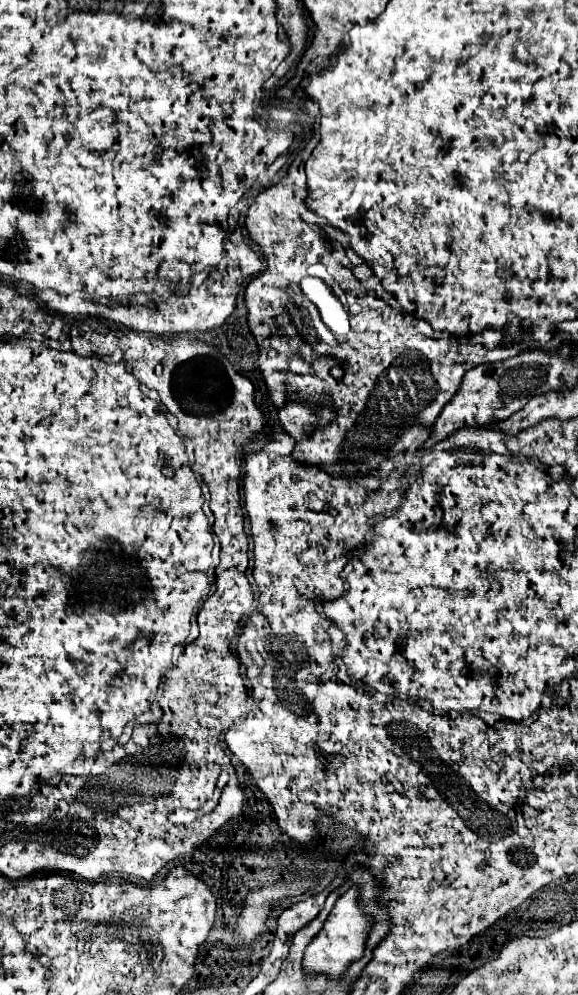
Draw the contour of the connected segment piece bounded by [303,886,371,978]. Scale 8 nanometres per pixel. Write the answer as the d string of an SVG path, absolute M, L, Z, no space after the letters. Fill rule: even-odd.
M353 886L333 906L329 918L325 920L325 926L321 928L321 932L313 938L313 942L305 950L303 966L307 972L327 974L327 978L341 978L343 972L349 968L349 964L363 956L367 932L371 928L371 918L361 912L361 904L359 904L357 896L359 896L359 890L357 890L357 886Z

